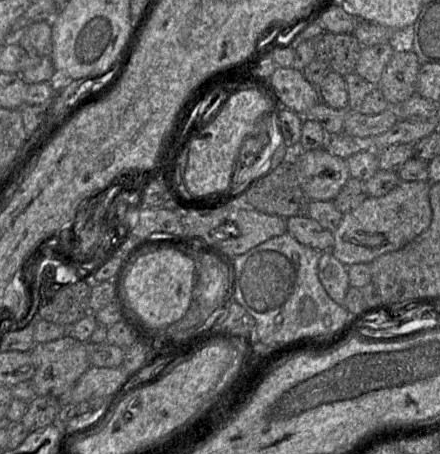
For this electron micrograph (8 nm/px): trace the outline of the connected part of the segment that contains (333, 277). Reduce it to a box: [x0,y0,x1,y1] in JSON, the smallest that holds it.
[318,251,350,305]

